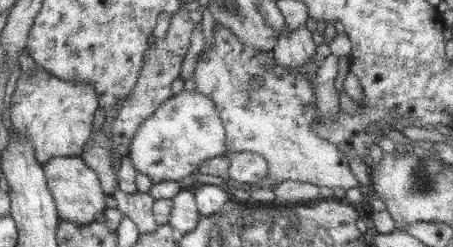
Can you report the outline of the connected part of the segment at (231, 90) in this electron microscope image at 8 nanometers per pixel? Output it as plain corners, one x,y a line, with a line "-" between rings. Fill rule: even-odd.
213,25
212,32
213,44
202,49
195,62
191,76
194,90
208,96
215,104
224,122
227,152
251,152
261,156
267,164
267,176
253,184
234,182
226,174
229,164
224,157
201,162
200,173
220,176
229,187
248,193
258,188
273,189
280,182
289,180
345,191
359,187
359,180
348,167
348,160
341,155
340,148
314,132
319,108
316,106
316,92
307,77
277,66
271,52
257,54
254,48
245,46
224,26
-
257,68
267,70
258,75
-
251,76
261,78
258,88
248,84

